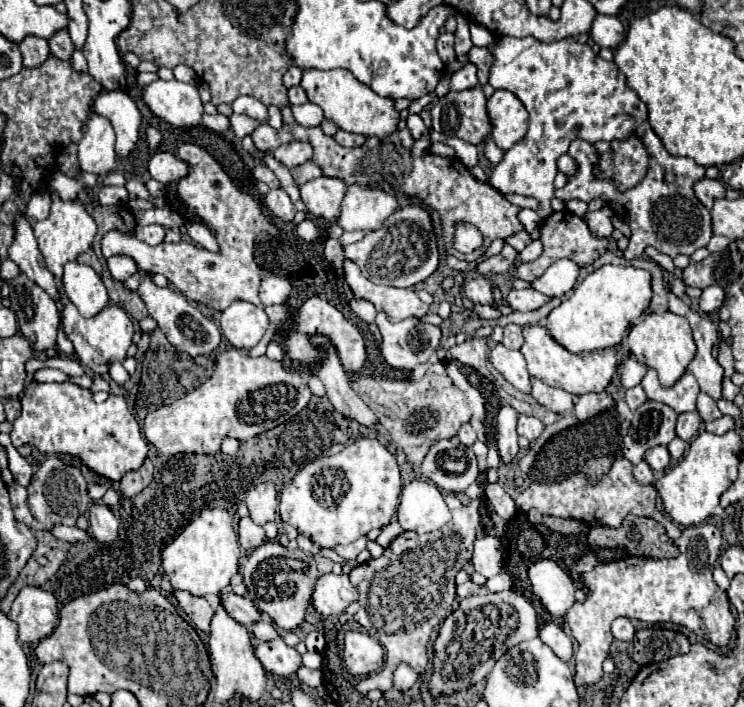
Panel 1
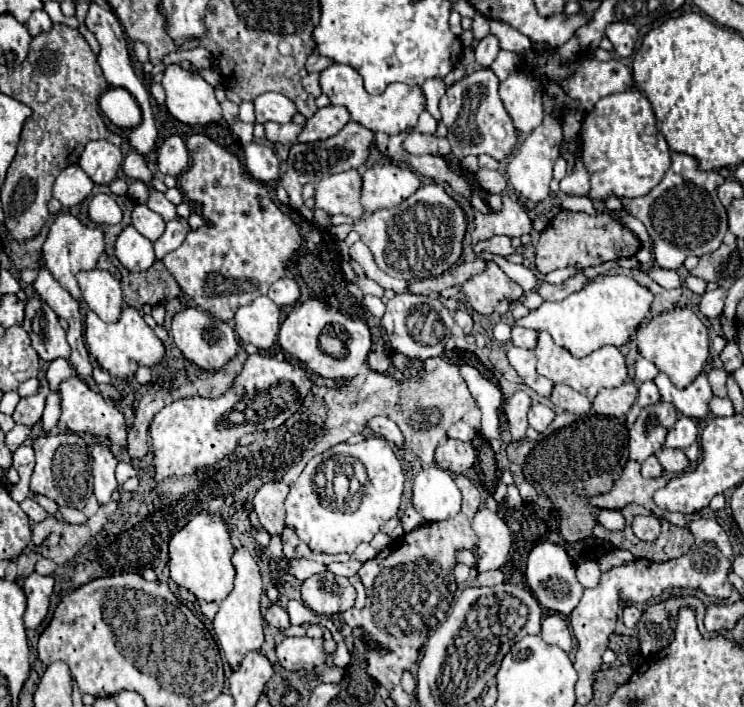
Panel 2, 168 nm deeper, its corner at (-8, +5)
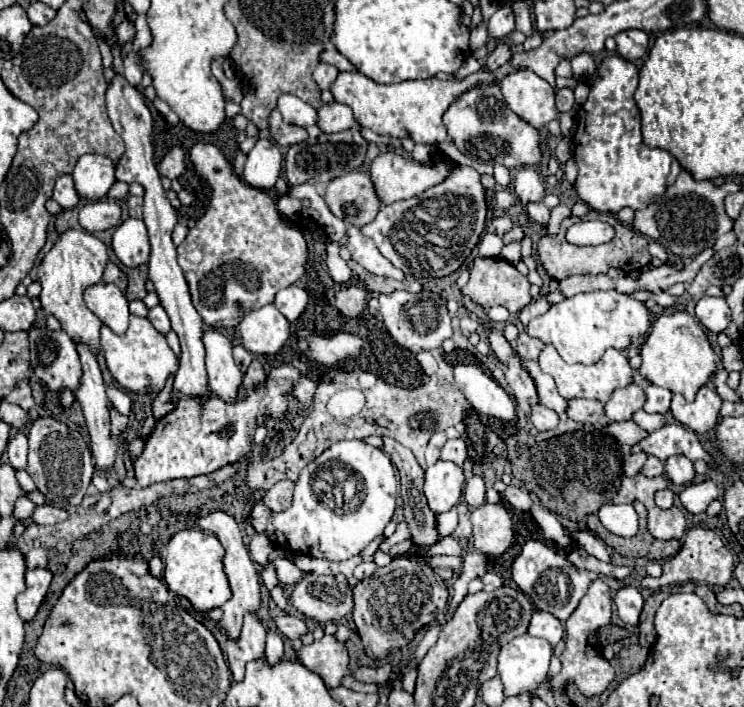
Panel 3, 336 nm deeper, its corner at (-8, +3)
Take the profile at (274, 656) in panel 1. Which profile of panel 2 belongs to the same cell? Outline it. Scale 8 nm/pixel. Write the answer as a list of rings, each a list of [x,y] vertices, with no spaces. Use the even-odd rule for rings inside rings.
[[[286,637],[276,645],[276,659],[288,671],[312,671],[324,665],[322,639],[310,637]]]

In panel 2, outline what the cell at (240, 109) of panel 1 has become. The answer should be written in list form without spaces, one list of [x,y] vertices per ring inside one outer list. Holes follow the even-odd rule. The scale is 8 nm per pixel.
[[[264,93],[254,99],[256,107],[256,121],[266,123],[266,121],[276,121],[276,123],[288,123],[292,115],[296,113],[294,103],[280,95],[280,93]]]

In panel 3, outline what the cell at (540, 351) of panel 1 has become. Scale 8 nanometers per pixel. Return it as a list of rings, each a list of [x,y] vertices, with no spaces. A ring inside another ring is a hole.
[[[546,345],[544,351],[540,353],[538,363],[540,363],[540,369],[556,381],[558,393],[564,399],[584,397],[584,399],[596,399],[596,401],[606,403],[616,389],[626,387],[626,385],[632,383],[632,369],[628,365],[628,357],[622,351],[616,351],[616,349],[608,349],[602,355],[602,359],[594,365],[570,365],[558,355],[558,351],[552,345]]]

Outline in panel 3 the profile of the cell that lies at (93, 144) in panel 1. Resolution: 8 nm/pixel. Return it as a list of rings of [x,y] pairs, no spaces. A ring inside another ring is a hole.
[[[82,155],[72,171],[74,187],[82,199],[98,201],[106,197],[116,181],[114,163],[104,155]]]

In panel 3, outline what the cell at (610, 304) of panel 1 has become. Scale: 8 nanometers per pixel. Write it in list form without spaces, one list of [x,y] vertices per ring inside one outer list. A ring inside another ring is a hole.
[[[590,291],[590,293],[580,293],[580,295],[574,295],[570,299],[564,299],[562,303],[552,305],[548,313],[544,313],[544,315],[540,315],[528,323],[526,333],[530,337],[538,337],[542,343],[554,345],[566,363],[592,365],[610,347],[620,349],[620,351],[626,349],[634,339],[642,337],[648,331],[648,327],[650,327],[650,313],[642,301],[636,301],[630,295],[624,295],[618,291]]]

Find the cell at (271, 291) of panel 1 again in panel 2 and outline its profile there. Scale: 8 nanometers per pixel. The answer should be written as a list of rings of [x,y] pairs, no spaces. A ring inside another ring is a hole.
[[[282,277],[278,279],[276,283],[270,285],[268,289],[268,297],[278,305],[278,307],[284,307],[284,305],[294,305],[300,297],[300,287],[294,279],[290,277]]]

